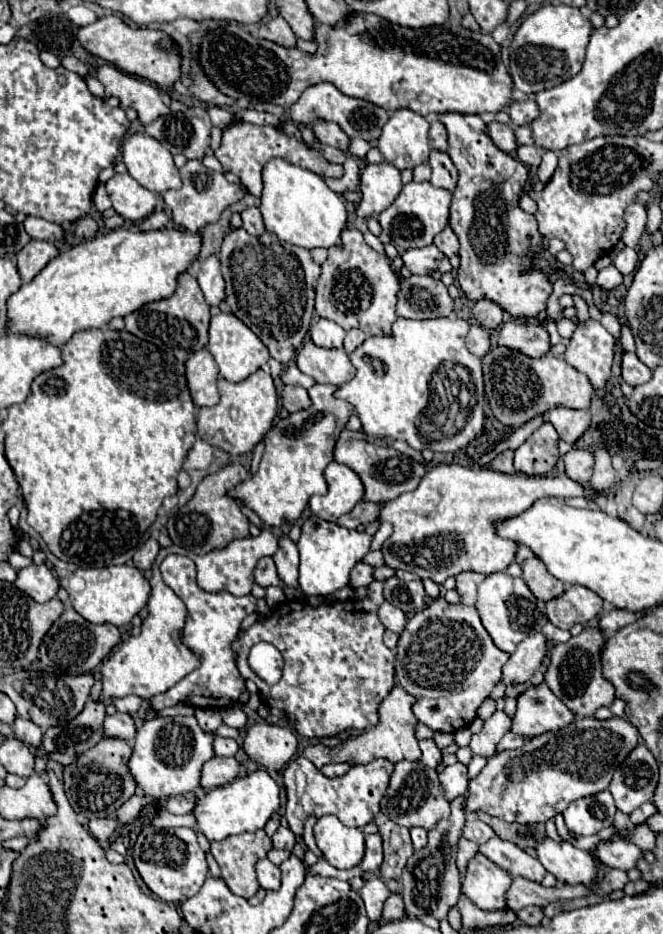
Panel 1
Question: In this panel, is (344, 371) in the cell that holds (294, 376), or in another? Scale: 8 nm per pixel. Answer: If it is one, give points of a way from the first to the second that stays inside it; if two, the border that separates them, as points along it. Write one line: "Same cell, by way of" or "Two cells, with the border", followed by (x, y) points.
Two cells, with the border (295, 362), (296, 365), (299, 367), (299, 370), (301, 370), (303, 374), (308, 374), (309, 376), (311, 376), (311, 378), (314, 378), (316, 383)

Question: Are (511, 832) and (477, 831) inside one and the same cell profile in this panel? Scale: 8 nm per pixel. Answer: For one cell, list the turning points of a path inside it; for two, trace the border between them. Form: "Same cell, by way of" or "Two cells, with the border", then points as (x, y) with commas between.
Two cells, with the border (475, 815), (479, 820), (482, 820), (483, 822), (485, 822), (485, 824), (488, 824), (493, 829), (493, 832), (495, 832), (496, 835)

